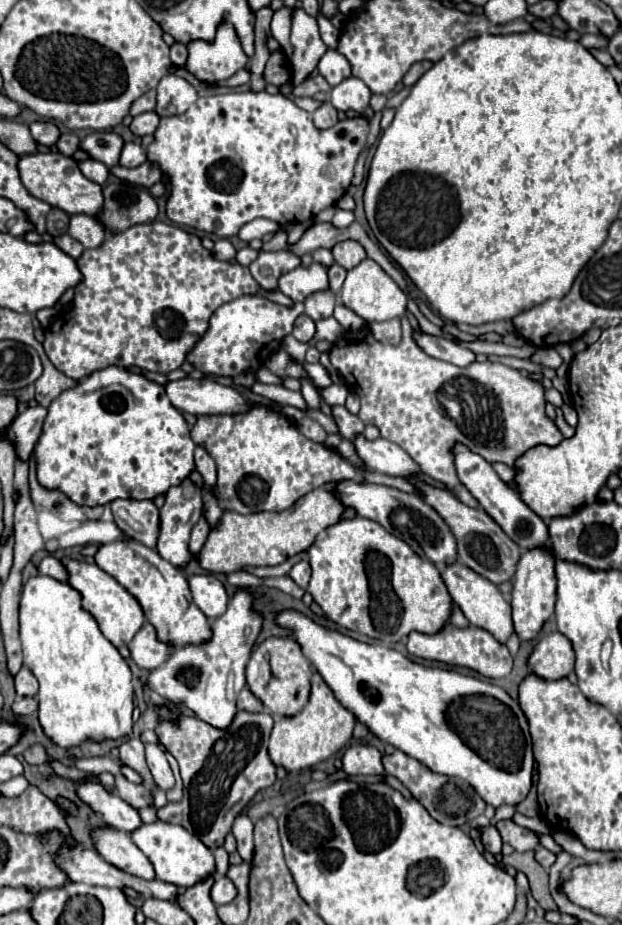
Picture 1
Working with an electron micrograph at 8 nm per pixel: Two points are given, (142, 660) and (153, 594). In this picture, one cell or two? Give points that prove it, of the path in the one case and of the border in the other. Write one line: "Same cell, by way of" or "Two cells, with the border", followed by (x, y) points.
Two cells, with the border (145, 622), (150, 623), (156, 630), (156, 637), (161, 642), (173, 647), (173, 650)

